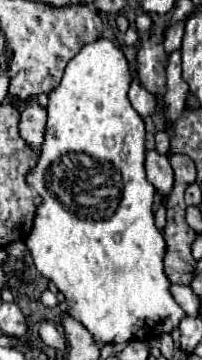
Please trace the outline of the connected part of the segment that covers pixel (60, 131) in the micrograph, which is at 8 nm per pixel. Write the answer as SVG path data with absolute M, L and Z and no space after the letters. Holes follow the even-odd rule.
M97 39L95 43L89 43L89 45L85 45L69 63L67 63L67 67L65 67L65 75L63 75L63 79L61 79L61 85L57 87L57 89L53 89L51 91L51 95L49 95L49 105L47 105L47 129L45 129L45 143L43 143L43 147L41 147L41 155L39 155L39 161L37 161L37 165L35 165L35 169L27 175L27 181L39 191L39 195L43 197L43 205L39 205L39 209L37 209L37 215L35 215L35 225L33 225L33 231L31 231L31 235L29 235L29 239L25 241L27 243L27 249L29 249L29 253L31 253L31 257L33 257L33 263L35 263L35 267L37 267L37 271L43 275L43 277L47 277L49 281L53 281L55 285L57 285L57 289L65 295L65 301L67 301L67 307L69 307L69 315L73 317L73 319L77 319L77 321L81 321L87 329L89 329L89 333L97 339L97 341L101 341L101 343L125 343L125 341L137 341L137 339L151 339L151 337L155 337L155 335L161 335L161 333L171 333L173 329L177 329L179 327L179 321L185 317L185 311L177 305L177 301L173 299L173 295L171 295L171 281L167 279L167 275L165 275L165 271L163 271L163 255L167 253L167 243L165 243L165 235L163 235L163 231L161 229L157 229L157 225L155 225L155 215L153 215L153 199L155 199L155 187L147 181L147 177L145 177L145 167L143 167L143 163L145 163L145 123L143 123L143 119L139 117L139 113L131 107L131 103L129 103L129 99L127 99L127 91L129 91L129 85L131 85L131 71L129 71L129 63L127 63L127 59L125 59L125 53L119 49L119 47L115 47L109 39ZM67 153L85 153L85 155L91 155L91 159L93 159L93 163L97 163L97 169L99 169L99 175L91 175L93 173L93 169L89 171L89 173L71 173L69 169L67 169L67 173L65 173L65 169L63 169L63 173L55 173L53 171L53 167L51 167L51 163L55 163L55 161L59 161L63 155L67 155ZM99 207L103 207L103 209L107 209L107 207L115 207L115 215L111 215L111 219L95 219L95 211L99 209Z

